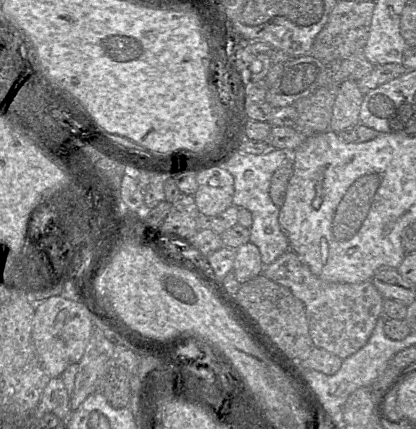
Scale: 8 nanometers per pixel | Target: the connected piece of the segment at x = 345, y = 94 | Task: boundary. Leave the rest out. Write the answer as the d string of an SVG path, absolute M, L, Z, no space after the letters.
M357 81L342 82L337 91L332 108L329 129L337 133L359 124L359 113L363 101L363 94L358 88Z

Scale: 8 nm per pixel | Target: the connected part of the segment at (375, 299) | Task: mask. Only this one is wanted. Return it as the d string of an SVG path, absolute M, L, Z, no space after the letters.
M291 249L274 262L263 266L266 278L288 288L303 302L313 345L345 359L360 350L369 340L382 315L384 298L371 281L356 284L334 283L315 276Z

